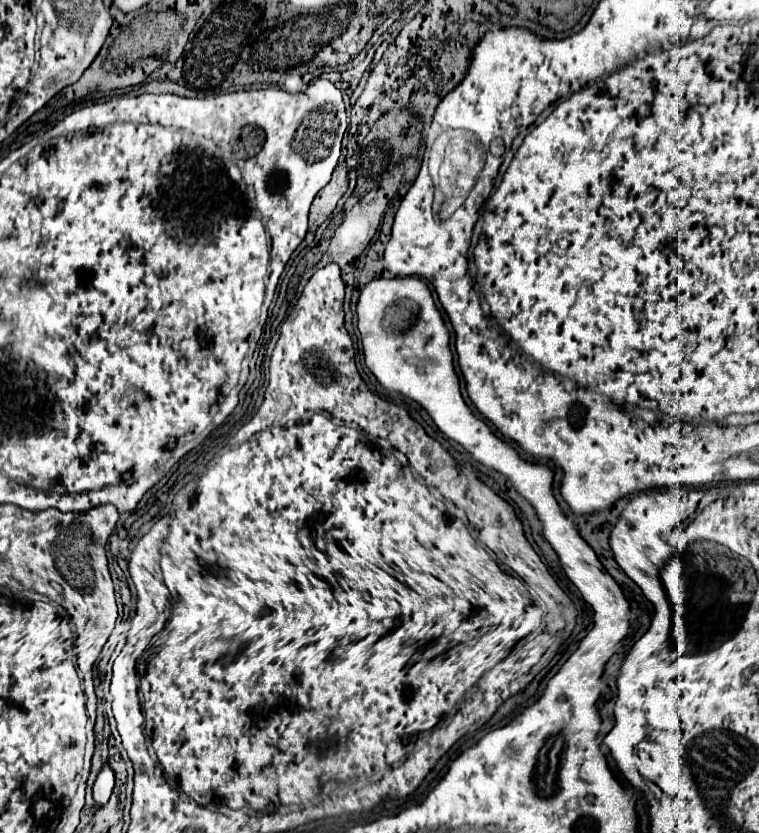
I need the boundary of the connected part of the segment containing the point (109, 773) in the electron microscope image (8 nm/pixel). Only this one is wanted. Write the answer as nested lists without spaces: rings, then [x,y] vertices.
[[[108,763],[102,765],[94,785],[92,785],[92,795],[94,795],[94,801],[102,807],[108,803],[110,795],[112,795],[112,787],[114,787],[114,771]]]

